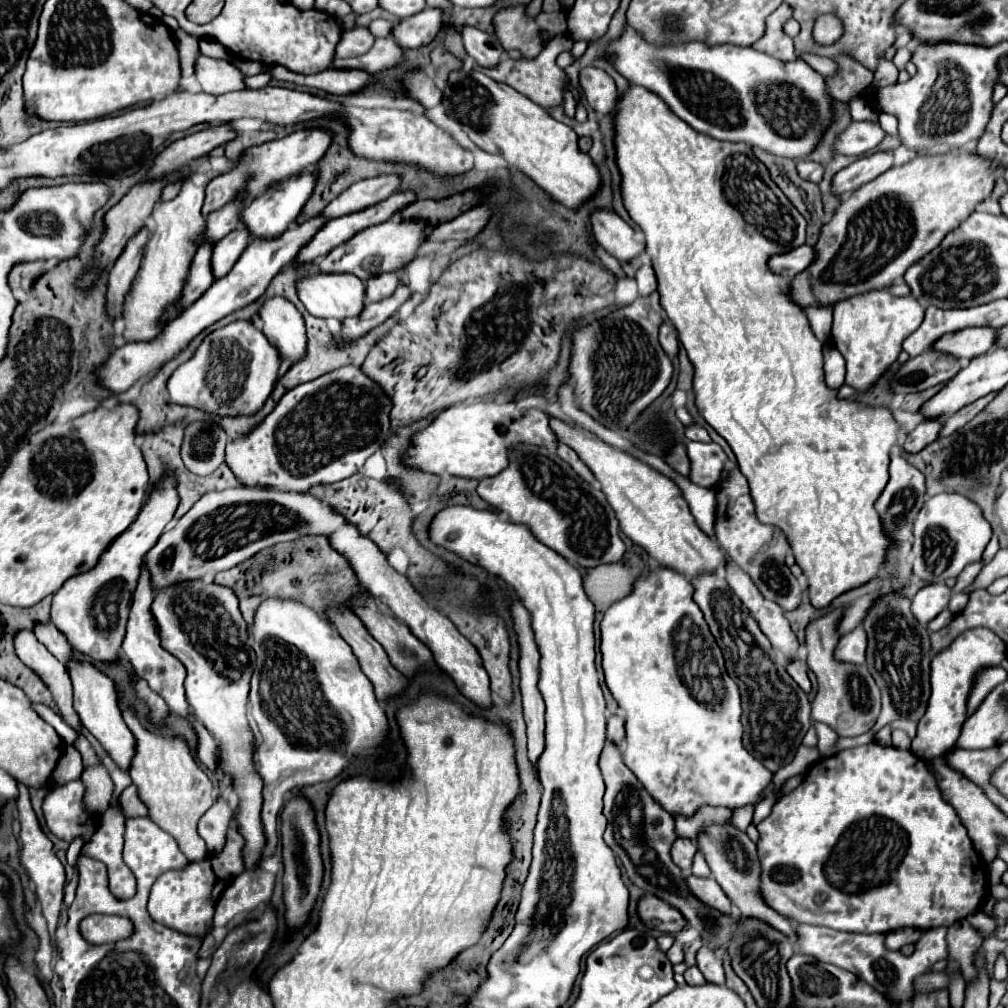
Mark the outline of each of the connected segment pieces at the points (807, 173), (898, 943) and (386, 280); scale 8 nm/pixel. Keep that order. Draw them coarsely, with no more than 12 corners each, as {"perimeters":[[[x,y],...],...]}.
{"perimeters":[[[813,160],[797,162],[801,178],[819,184],[821,164]],[[901,928],[887,934],[885,944],[899,950],[915,944],[923,930]],[[395,272],[369,280],[367,298],[389,298],[399,286]]]}

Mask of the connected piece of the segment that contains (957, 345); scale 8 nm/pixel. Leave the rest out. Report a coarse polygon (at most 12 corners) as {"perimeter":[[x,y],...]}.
{"perimeter":[[965,328],[931,348],[971,360],[993,348],[995,330]]}

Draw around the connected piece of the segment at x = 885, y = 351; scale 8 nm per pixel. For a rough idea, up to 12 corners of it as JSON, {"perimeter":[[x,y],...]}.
{"perimeter":[[889,290],[839,302],[845,382],[867,390],[925,318]]}

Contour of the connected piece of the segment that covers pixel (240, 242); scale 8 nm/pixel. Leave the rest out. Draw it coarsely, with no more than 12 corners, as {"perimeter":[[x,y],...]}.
{"perimeter":[[245,226],[213,246],[215,280],[229,274],[249,244]]}

